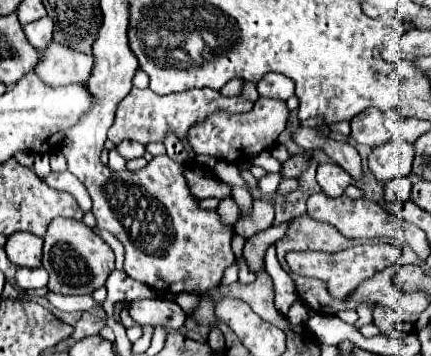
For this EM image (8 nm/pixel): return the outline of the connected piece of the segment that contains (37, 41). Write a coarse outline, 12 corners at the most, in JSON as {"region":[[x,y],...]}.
{"region":[[48,17],[26,23],[24,33],[38,51],[52,43]]}

